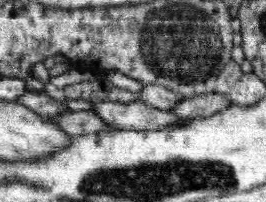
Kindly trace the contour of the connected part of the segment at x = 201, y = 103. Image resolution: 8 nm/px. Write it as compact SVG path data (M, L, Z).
M212 92L198 97L186 97L169 110L180 119L188 120L199 116L209 117L231 105L231 95Z

